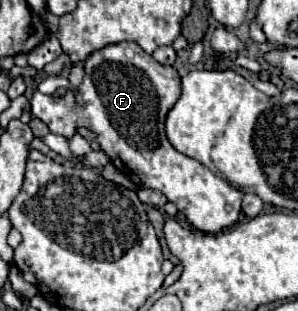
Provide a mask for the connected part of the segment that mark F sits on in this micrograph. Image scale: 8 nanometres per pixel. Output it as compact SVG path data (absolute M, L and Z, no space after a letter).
M124 40L94 50L84 60L84 78L78 88L70 88L64 96L34 92L30 112L40 118L52 134L64 136L66 140L70 140L78 128L92 130L112 164L134 184L162 192L196 230L210 234L220 232L238 222L244 194L214 176L204 164L180 154L168 142L164 122L180 98L180 90L180 74L174 66L156 62L136 42Z

